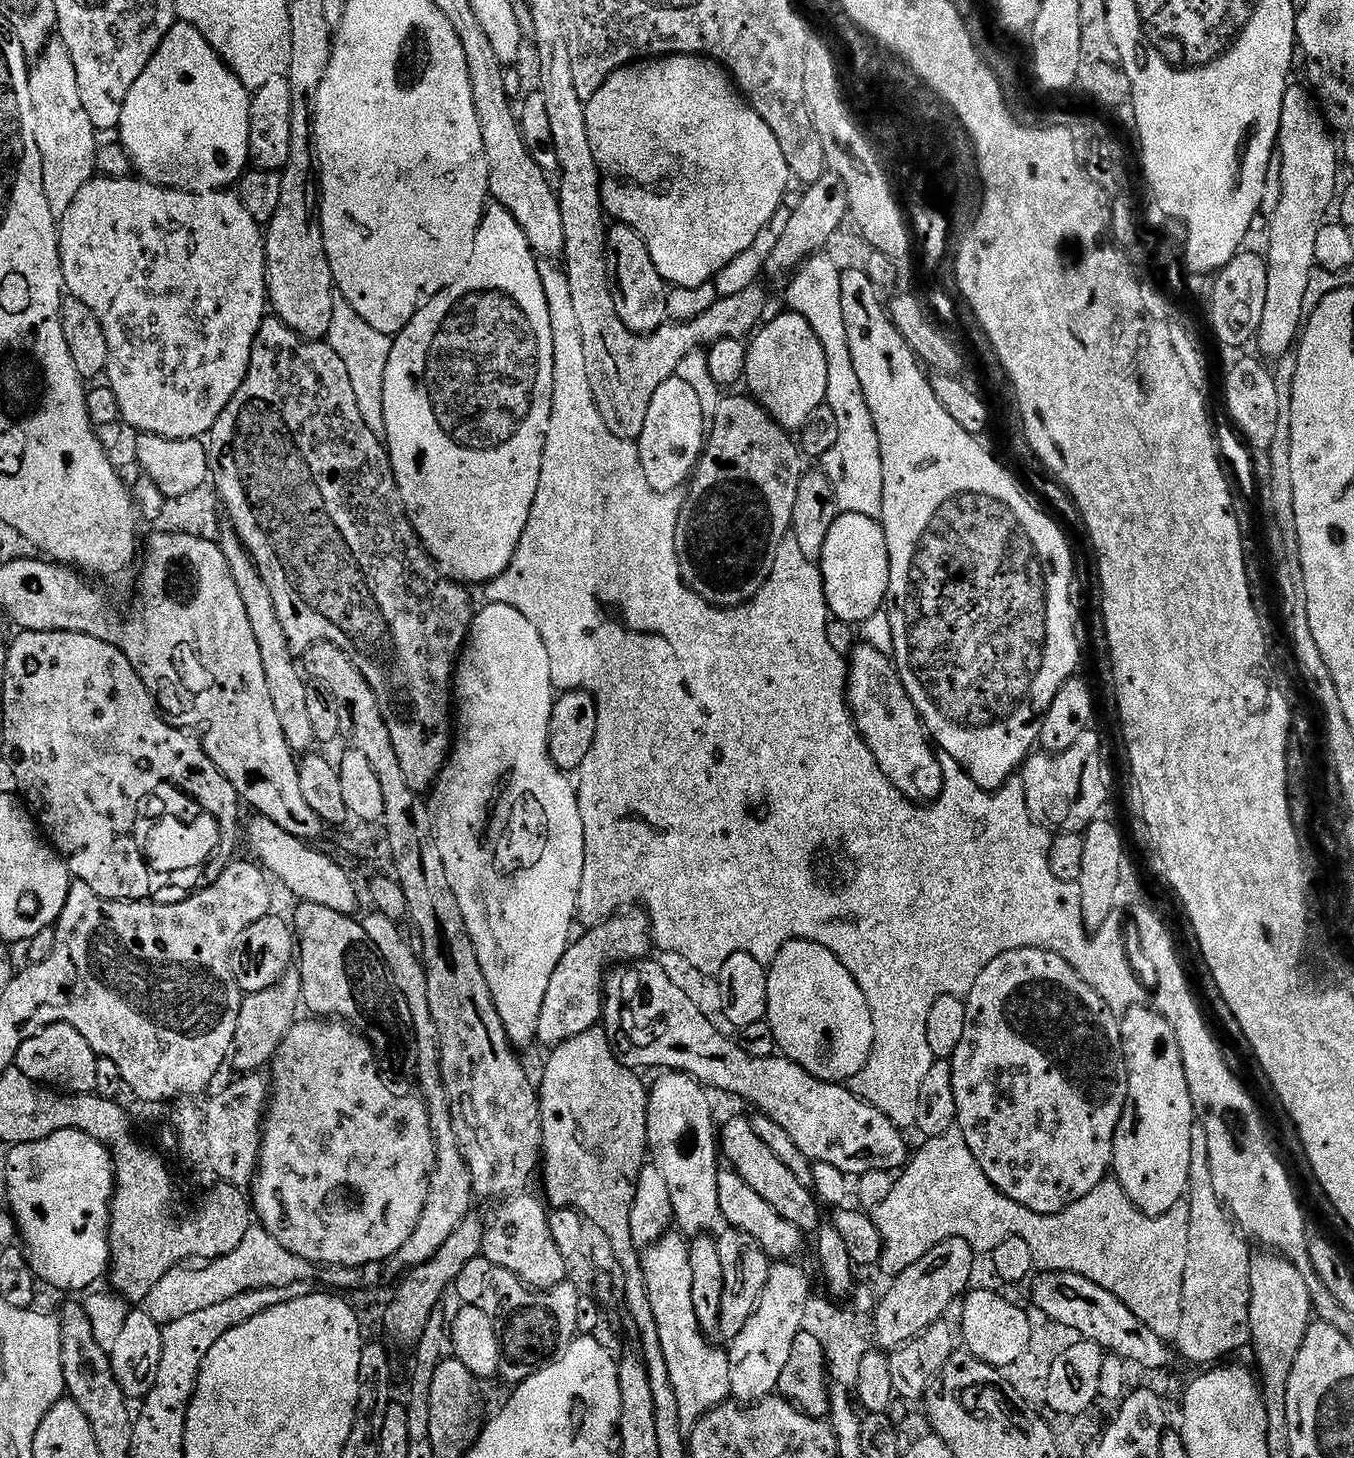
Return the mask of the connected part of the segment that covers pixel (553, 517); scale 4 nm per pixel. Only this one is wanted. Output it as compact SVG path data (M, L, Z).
M548 258L539 261L538 274L542 278L542 290L546 290L546 306L550 306L550 330L554 334L554 398L552 399L550 426L546 434L546 450L542 454L542 474L538 478L538 494L534 494L534 506L530 506L530 518L526 518L526 530L522 530L522 538L518 542L518 550L514 550L514 558L510 562L510 566L504 571L504 575L489 580L487 584L483 585L482 592L484 592L485 596L483 599L487 603L514 606L528 621L534 622L534 630L538 630L543 644L546 645L546 654L550 654L550 678L552 679L553 689L559 690L561 693L583 690L590 693L596 703L596 709L598 710L598 734L594 734L594 746L590 746L590 754L586 754L586 762L582 762L582 766L578 769L580 780L578 779L576 784L578 810L582 814L582 830L586 838L586 862L582 866L582 886L580 887L578 902L576 903L576 915L579 923L584 923L584 926L598 925L612 919L621 910L627 909L629 905L643 906L646 909L648 919L651 920L651 943L657 949L660 947L664 952L677 952L694 971L701 972L704 976L712 977L715 977L722 970L726 958L730 958L730 954L735 952L750 954L754 958L758 958L758 962L768 966L775 960L776 955L780 953L782 946L786 946L786 942L791 940L809 940L810 942L818 942L818 946L826 946L826 950L830 950L830 954L834 954L834 958L838 958L838 962L842 962L842 966L846 966L846 970L850 970L854 982L858 982L862 994L866 994L866 1002L870 1006L870 1018L874 1018L874 1046L872 1047L872 1053L868 1061L865 1062L864 1069L850 1082L851 1090L855 1096L860 1097L862 1100L867 1100L868 1103L873 1104L882 1114L886 1114L886 1118L890 1118L890 1122L901 1130L911 1129L916 1123L918 1118L918 1090L922 1086L922 1078L926 1078L926 1073L929 1072L934 1059L930 1050L930 1042L926 1042L924 1017L930 1014L930 1006L934 1006L934 1002L938 1002L940 996L967 998L974 986L974 982L978 982L978 974L982 974L982 970L986 970L986 966L990 966L990 962L994 962L994 958L998 958L1010 950L1022 950L1023 948L1041 948L1047 952L1053 952L1062 957L1078 973L1082 978L1082 982L1086 982L1086 986L1094 989L1098 994L1098 998L1102 998L1102 1002L1106 1002L1106 1006L1111 1012L1123 1014L1128 1009L1137 1007L1143 1001L1140 999L1144 996L1144 988L1140 985L1140 980L1136 977L1136 972L1132 969L1131 962L1120 960L1120 928L1116 925L1116 922L1109 922L1102 925L1099 930L1093 931L1090 935L1089 929L1084 927L1079 883L1067 884L1058 878L1054 878L1054 874L1050 870L1050 846L1052 845L1053 833L1045 828L1043 824L1036 823L1036 819L1030 814L1030 810L1026 806L1026 786L1024 785L1023 775L1014 775L1002 787L996 789L995 792L987 792L986 789L978 787L968 777L964 772L964 767L958 762L954 762L954 758L941 755L939 761L942 774L944 775L944 785L942 786L940 797L925 803L923 806L917 806L913 801L907 800L888 781L886 774L882 774L874 754L870 754L866 742L861 738L860 732L856 729L856 724L852 720L852 712L848 709L848 697L846 695L848 670L845 657L840 656L838 650L834 650L834 646L830 646L830 638L826 638L830 613L828 603L826 602L826 590L824 589L824 579L820 573L819 563L806 558L806 554L802 554L802 549L800 549L798 542L791 534L784 539L782 546L778 546L778 554L774 558L774 566L770 569L770 578L762 586L762 590L758 590L758 594L754 599L747 600L739 608L714 608L684 585L683 580L680 578L680 567L678 567L676 547L674 546L674 534L678 526L680 508L684 504L684 496L679 491L655 492L646 482L644 472L640 468L639 447L631 440L623 440L614 434L610 434L606 422L602 422L602 414L596 408L594 394L590 390L590 378L586 378L586 353L584 353L582 347L582 329L578 326L574 302L570 299L568 275L565 274L563 267L559 263L553 262Z

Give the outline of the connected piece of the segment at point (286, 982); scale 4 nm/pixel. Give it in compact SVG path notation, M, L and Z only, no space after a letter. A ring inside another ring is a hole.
M291 966L287 969L285 974L279 981L262 990L260 992L246 994L240 1003L237 1029L234 1030L234 1042L232 1043L232 1050L230 1053L230 1064L238 1070L237 1073L247 1074L250 1072L257 1072L265 1069L273 1057L276 1055L277 1048L282 1042L282 1038L292 1028L293 1024L297 1021L298 1010L300 1011L301 1001L301 974L299 967Z

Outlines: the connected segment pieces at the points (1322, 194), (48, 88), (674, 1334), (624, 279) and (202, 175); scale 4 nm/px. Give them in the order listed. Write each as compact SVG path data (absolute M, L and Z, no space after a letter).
M1289 86L1282 98L1278 141L1278 155L1282 158L1282 198L1278 202L1278 210L1274 210L1267 221L1269 244L1266 259L1269 286L1266 289L1266 308L1254 344L1260 347L1259 355L1269 356L1269 361L1272 362L1289 355L1301 335L1302 325L1306 320L1304 300L1310 294L1311 288L1308 287L1312 284L1312 270L1317 267L1314 244L1320 226L1325 223L1324 215L1331 204L1333 207L1338 196L1338 144L1332 141L1333 133L1313 93L1307 87L1304 88Z
M59 38L49 39L48 47L35 57L28 70L30 102L34 102L34 138L38 138L38 154L42 158L42 182L50 210L63 214L78 198L78 190L97 175L95 132L78 94L78 74L68 48Z
M670 1230L657 1244L643 1249L640 1268L644 1271L644 1282L650 1296L650 1310L654 1310L654 1322L658 1322L662 1355L666 1358L670 1382L678 1398L678 1418L682 1430L688 1434L705 1414L732 1396L728 1354L723 1347L715 1348L699 1326L693 1305L689 1241L679 1231Z
M613 223L606 232L604 260L608 264L608 279L612 285L614 306L618 310L618 318L622 318L624 325L631 332L641 334L662 327L669 319L670 288L658 274L650 258L650 250L646 250L646 242L642 242L640 235L625 224Z
M178 22L166 34L146 70L130 86L126 106L122 106L120 141L130 154L133 169L150 184L182 192L219 192L228 190L245 175L249 167L250 106L252 97L238 82L224 60L202 38L193 24Z

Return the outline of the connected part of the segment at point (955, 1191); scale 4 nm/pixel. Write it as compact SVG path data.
M1193 1123L1190 1134L1190 1174L1188 1175L1188 1191L1186 1193L1186 1202L1181 1202L1176 1204L1167 1212L1166 1214L1162 1214L1161 1216L1148 1216L1145 1212L1140 1212L1134 1206L1134 1202L1130 1202L1130 1198L1126 1194L1126 1190L1122 1190L1120 1188L1120 1181L1115 1178L1106 1178L1101 1184L1098 1186L1094 1186L1094 1190L1090 1194L1086 1194L1086 1198L1082 1198L1078 1202L1074 1202L1070 1205L1066 1210L1062 1210L1058 1214L1054 1214L1053 1216L1043 1216L1042 1214L1038 1214L1034 1210L1026 1210L1026 1206L1022 1206L1018 1202L1014 1202L1010 1198L1006 1198L1003 1194L998 1191L991 1182L986 1178L986 1174L982 1174L982 1170L978 1166L977 1159L974 1158L972 1153L970 1152L970 1148L966 1145L965 1135L962 1134L959 1125L953 1125L950 1130L943 1132L942 1135L929 1137L926 1141L923 1141L922 1148L916 1153L913 1153L913 1156L909 1159L908 1164L906 1164L903 1170L899 1173L898 1179L893 1183L891 1188L891 1192L888 1198L886 1198L886 1202L882 1202L882 1206L878 1206L874 1209L874 1219L876 1221L876 1225L878 1226L878 1234L882 1234L882 1242L884 1243L884 1253L880 1256L880 1262L878 1265L879 1271L882 1270L888 1275L888 1278L895 1278L900 1276L905 1272L910 1266L914 1266L914 1262L918 1262L922 1257L927 1254L934 1246L938 1246L940 1241L949 1240L952 1236L960 1236L964 1240L968 1240L972 1243L973 1249L977 1253L980 1254L990 1254L1001 1244L1002 1242L1006 1242L1006 1238L1010 1238L1011 1236L1017 1236L1018 1238L1022 1238L1026 1242L1026 1246L1030 1246L1030 1254L1034 1254L1034 1258L1036 1259L1036 1268L1043 1270L1044 1272L1069 1272L1070 1274L1078 1274L1082 1278L1090 1278L1090 1282L1094 1282L1098 1286L1102 1286L1102 1290L1110 1290L1110 1294L1114 1294L1114 1298L1118 1298L1118 1302L1122 1302L1126 1307L1130 1310L1130 1314L1134 1314L1134 1318L1138 1318L1142 1322L1146 1322L1146 1326L1150 1326L1150 1330L1154 1330L1154 1334L1158 1334L1158 1338L1165 1342L1172 1342L1172 1339L1176 1336L1176 1344L1175 1347L1178 1349L1180 1347L1180 1352L1185 1356L1186 1359L1189 1360L1192 1364L1204 1364L1200 1366L1212 1366L1217 1362L1223 1361L1220 1360L1223 1356L1228 1356L1231 1352L1236 1352L1239 1348L1247 1349L1252 1342L1252 1331L1250 1330L1250 1262L1252 1261L1253 1253L1251 1251L1248 1252L1248 1247L1250 1247L1249 1241L1245 1239L1243 1235L1238 1231L1233 1219L1228 1215L1227 1210L1224 1209L1224 1205L1221 1204L1219 1198L1214 1194L1214 1178L1210 1178L1210 1162L1208 1161L1208 1147L1206 1146L1206 1130L1200 1123Z

